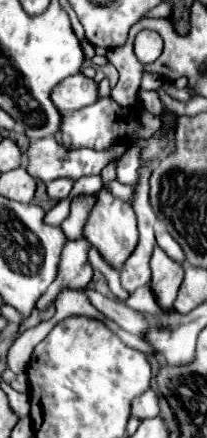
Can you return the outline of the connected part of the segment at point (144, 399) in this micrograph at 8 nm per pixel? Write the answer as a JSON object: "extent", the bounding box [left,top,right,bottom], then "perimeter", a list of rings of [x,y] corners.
{"extent":[131,389,159,419],"perimeter":[[[149,389],[149,391],[143,393],[141,397],[137,397],[137,399],[133,401],[131,415],[139,417],[139,419],[149,419],[149,417],[159,415],[159,395],[157,395],[153,389]]]}

